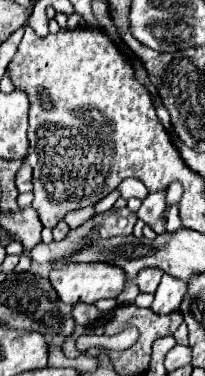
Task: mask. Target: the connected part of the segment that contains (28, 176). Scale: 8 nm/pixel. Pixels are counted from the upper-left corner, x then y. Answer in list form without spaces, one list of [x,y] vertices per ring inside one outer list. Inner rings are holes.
[[[26,160],[22,162],[22,168],[16,174],[16,188],[18,192],[32,192],[32,168]]]

